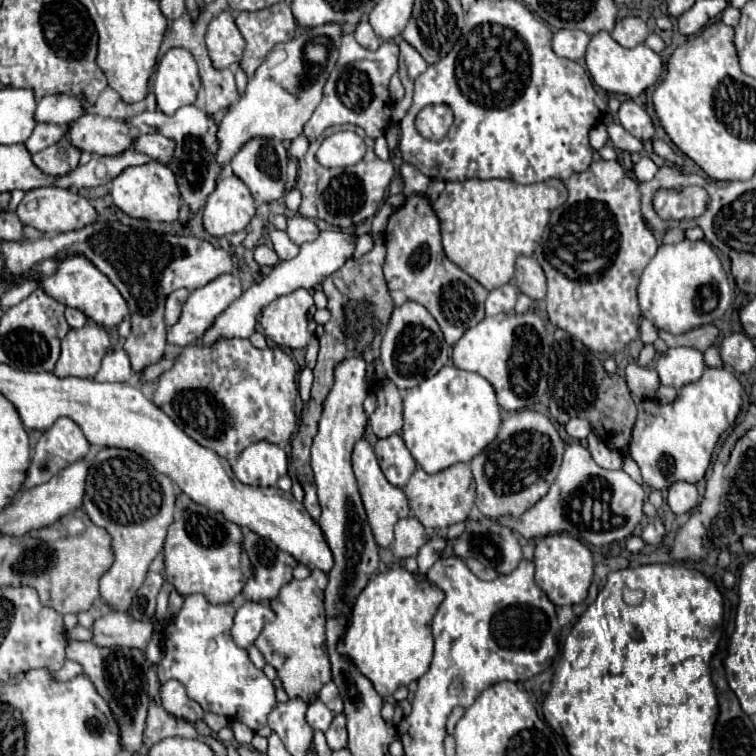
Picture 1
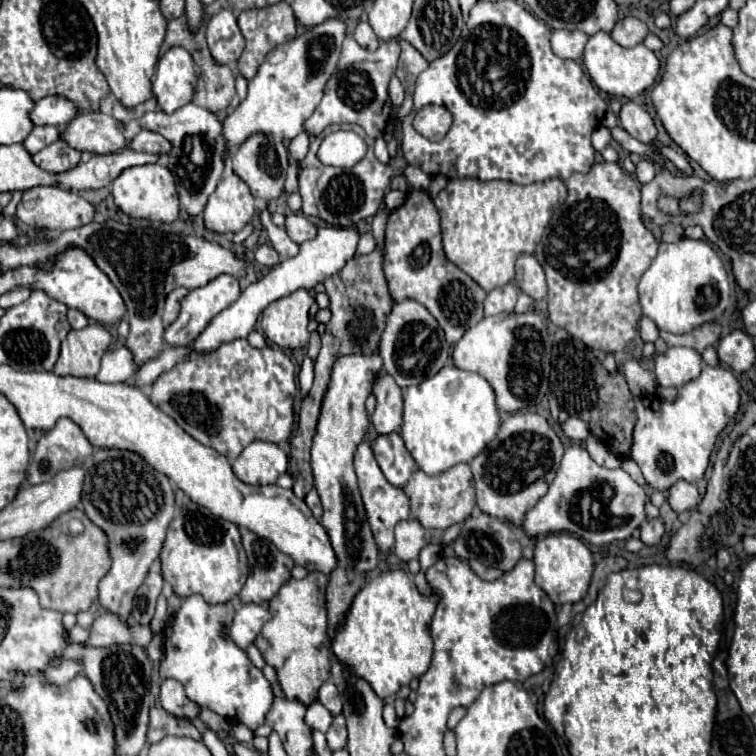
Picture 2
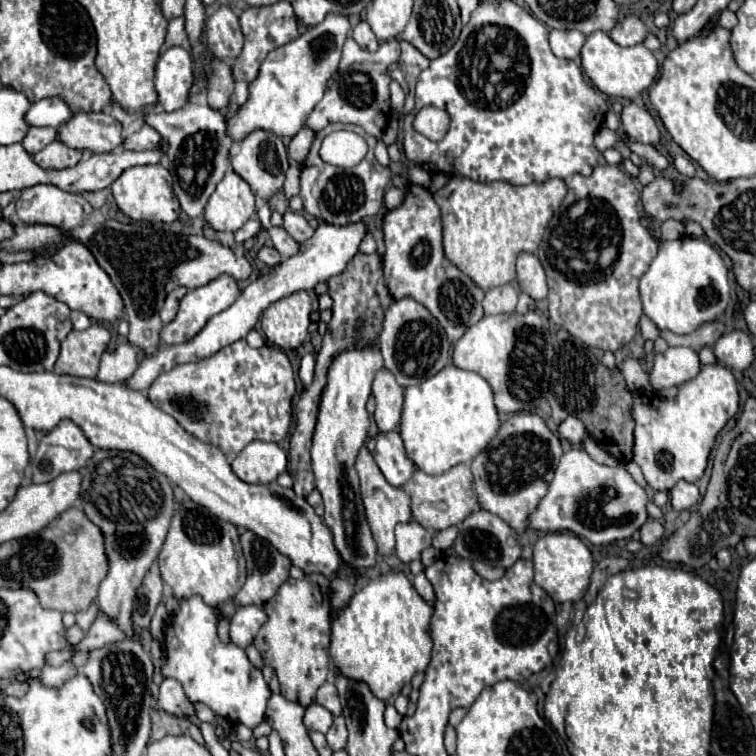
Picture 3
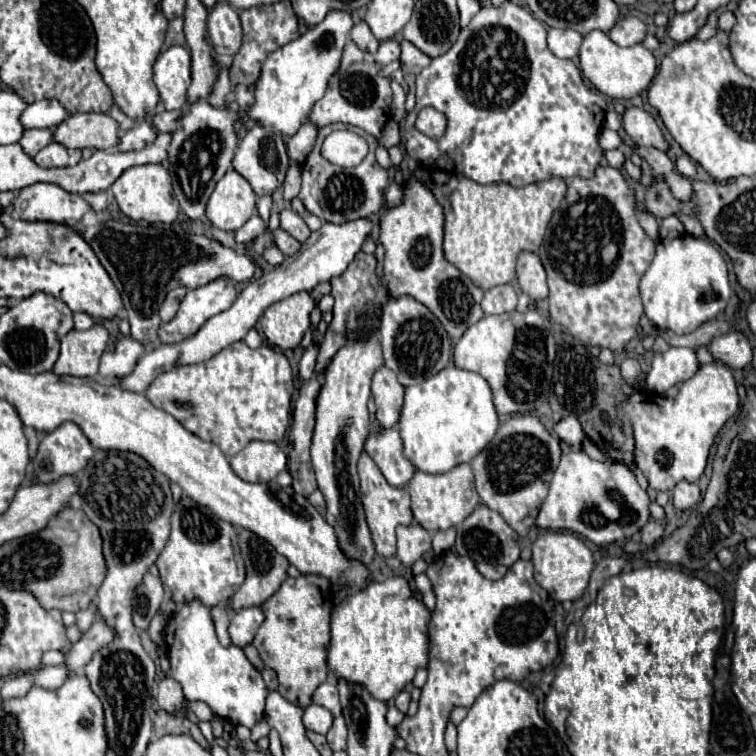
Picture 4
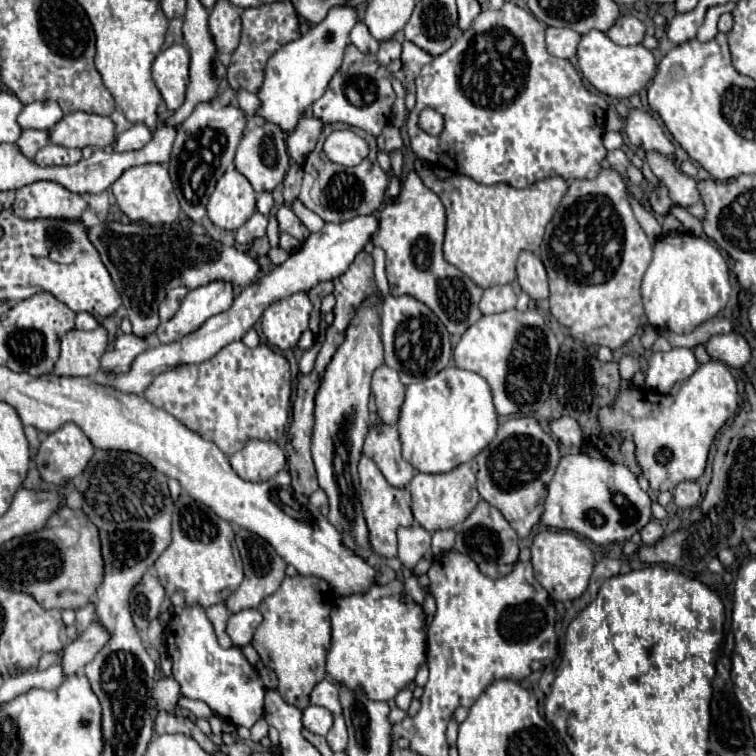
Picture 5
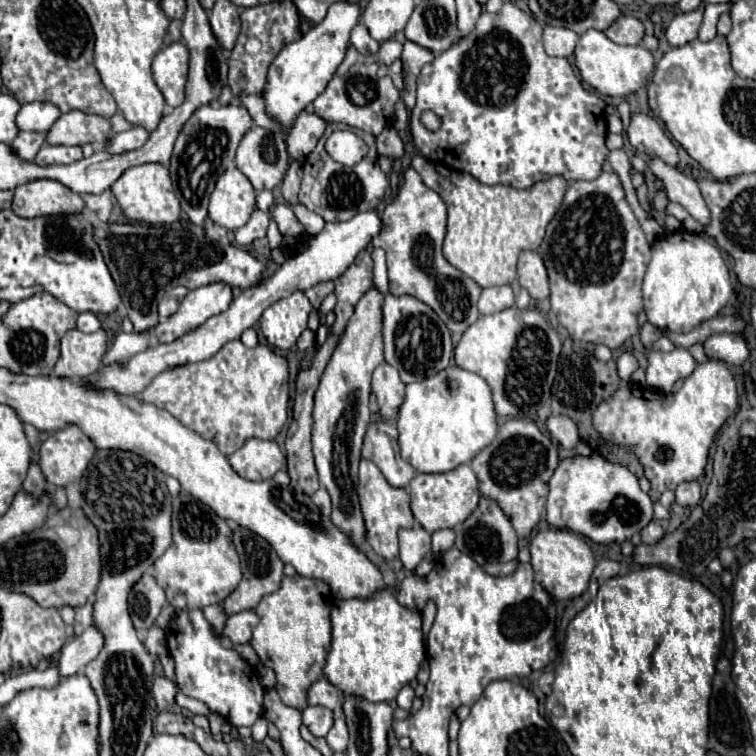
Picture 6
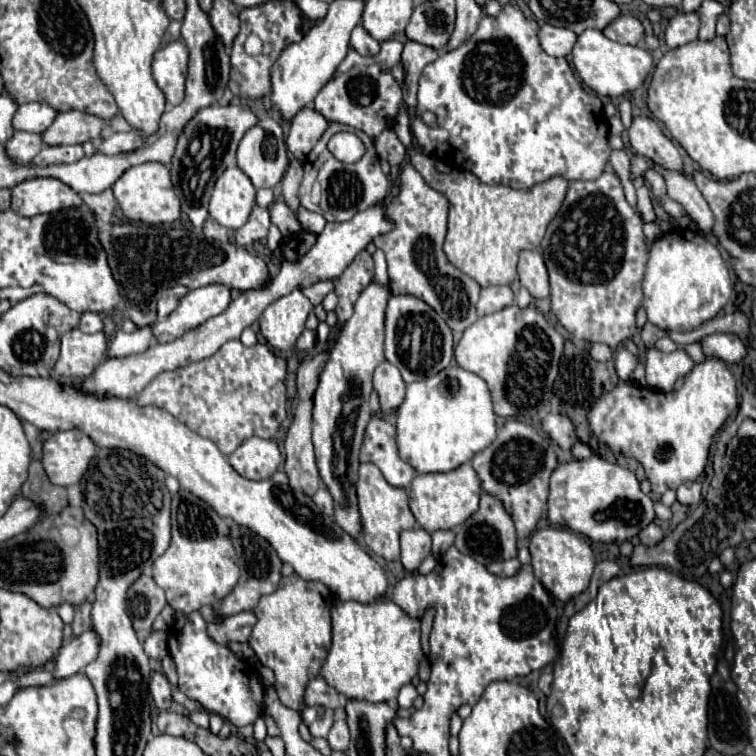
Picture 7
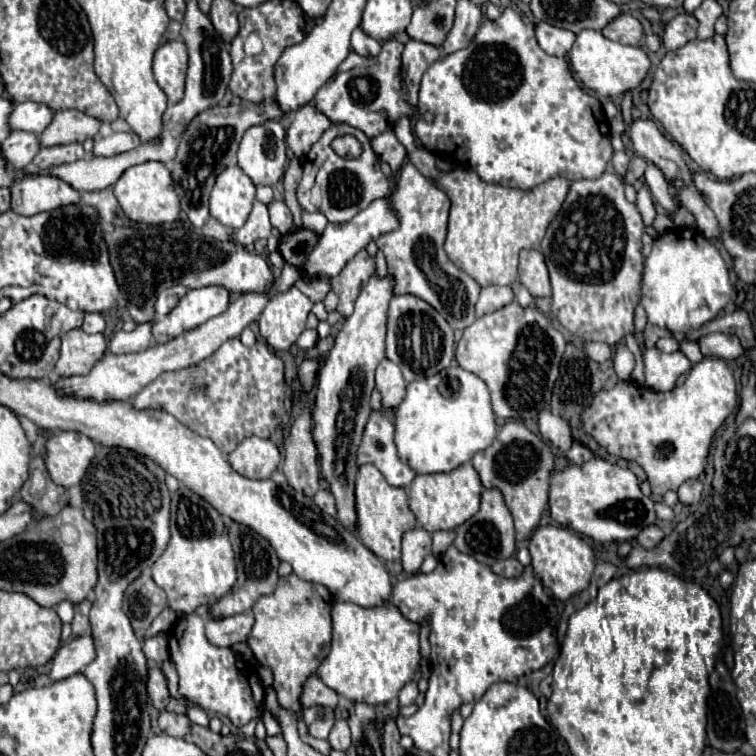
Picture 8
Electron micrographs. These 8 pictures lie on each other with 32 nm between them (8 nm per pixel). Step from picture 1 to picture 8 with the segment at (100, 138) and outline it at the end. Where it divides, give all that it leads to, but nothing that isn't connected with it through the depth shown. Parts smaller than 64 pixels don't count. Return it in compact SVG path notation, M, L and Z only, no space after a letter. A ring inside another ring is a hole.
M62 110L54 114L52 124L40 134L40 142L42 146L84 142L86 138L94 138L100 126L102 126L100 120L80 110Z

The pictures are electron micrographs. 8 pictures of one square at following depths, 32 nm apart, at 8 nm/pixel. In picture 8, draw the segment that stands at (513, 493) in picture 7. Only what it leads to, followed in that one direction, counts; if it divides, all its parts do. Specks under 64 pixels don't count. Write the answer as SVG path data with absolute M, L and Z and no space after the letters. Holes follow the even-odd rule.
M508 420L500 430L496 440L472 458L476 472L480 474L484 488L500 490L516 528L516 540L526 540L536 530L542 512L548 504L548 482L554 470L554 452L540 434L534 434L524 422Z

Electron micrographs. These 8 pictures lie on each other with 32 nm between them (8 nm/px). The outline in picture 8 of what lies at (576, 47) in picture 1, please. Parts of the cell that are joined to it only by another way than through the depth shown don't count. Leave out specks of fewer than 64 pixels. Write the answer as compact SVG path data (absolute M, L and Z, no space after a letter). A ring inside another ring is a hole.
M540 22L536 26L536 38L540 48L550 56L566 56L576 40L576 36L564 28L556 28L552 24Z

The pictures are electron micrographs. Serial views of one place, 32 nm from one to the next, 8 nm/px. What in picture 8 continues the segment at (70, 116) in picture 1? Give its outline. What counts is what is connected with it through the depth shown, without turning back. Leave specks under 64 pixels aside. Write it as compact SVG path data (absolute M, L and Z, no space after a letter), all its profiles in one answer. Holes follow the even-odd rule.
M14 102L14 110L10 114L12 130L26 130L34 134L42 134L44 128L52 122L54 110L46 104L38 102Z

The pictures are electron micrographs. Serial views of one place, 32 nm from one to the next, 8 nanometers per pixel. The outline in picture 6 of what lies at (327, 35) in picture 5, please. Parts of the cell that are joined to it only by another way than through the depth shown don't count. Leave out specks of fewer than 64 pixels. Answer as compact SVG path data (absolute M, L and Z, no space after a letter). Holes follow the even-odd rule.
M338 2L328 8L326 18L312 26L300 40L286 44L278 56L272 60L266 78L266 88L262 92L266 114L274 118L284 128L296 122L296 116L306 110L320 92L324 92L328 80L334 76L336 68L344 60L346 48L350 46L350 32L360 20L360 6Z

